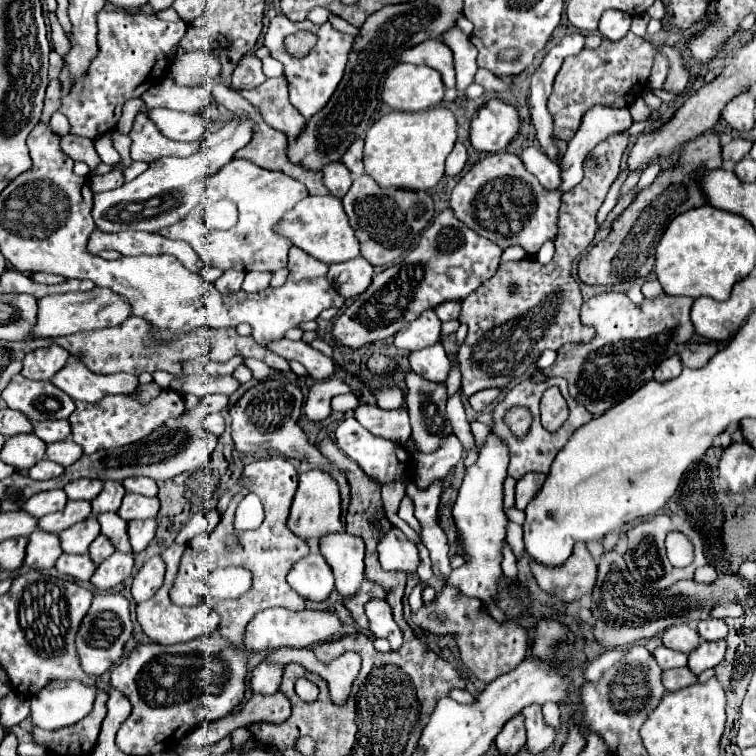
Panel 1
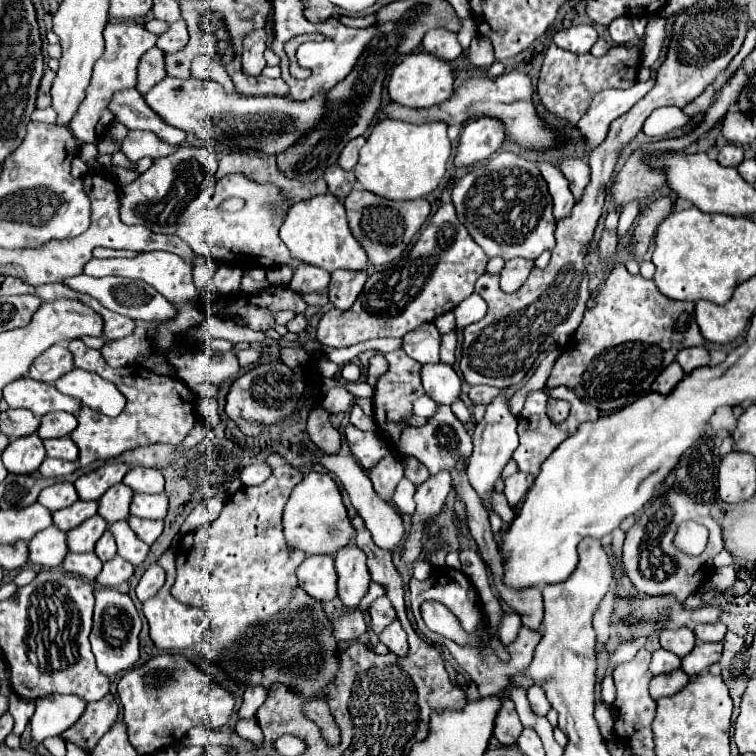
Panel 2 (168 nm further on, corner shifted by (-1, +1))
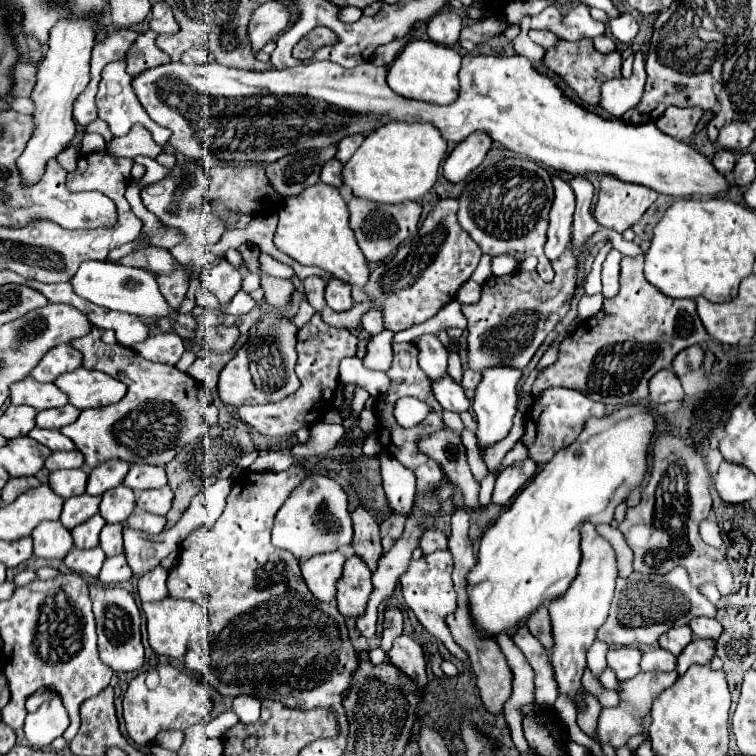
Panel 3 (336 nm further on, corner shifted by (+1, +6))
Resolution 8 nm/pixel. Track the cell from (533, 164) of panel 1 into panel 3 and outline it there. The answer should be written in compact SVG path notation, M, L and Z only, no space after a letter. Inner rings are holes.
M553 176L553 186L555 202L549 212L549 230L545 242L545 256L549 260L557 260L567 250L571 242L571 224L575 212L575 194L571 186L559 176Z

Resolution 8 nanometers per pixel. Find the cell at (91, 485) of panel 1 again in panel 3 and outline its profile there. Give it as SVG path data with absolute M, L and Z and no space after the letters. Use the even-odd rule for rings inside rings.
M109 460L89 472L89 482L87 482L87 494L91 496L101 496L109 488L117 488L125 474L129 470L129 464L121 460Z

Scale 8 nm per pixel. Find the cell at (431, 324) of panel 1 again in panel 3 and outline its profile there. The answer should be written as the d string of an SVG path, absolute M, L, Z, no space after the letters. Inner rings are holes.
M423 334L413 344L421 350L419 352L419 366L429 376L429 380L439 380L447 374L447 348L437 340L435 334Z

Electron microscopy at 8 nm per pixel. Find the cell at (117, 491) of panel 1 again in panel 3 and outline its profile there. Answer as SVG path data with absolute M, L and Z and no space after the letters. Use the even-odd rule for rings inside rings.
M117 486L103 494L101 516L109 524L125 522L133 510L135 510L135 492L133 490L125 488L125 486Z

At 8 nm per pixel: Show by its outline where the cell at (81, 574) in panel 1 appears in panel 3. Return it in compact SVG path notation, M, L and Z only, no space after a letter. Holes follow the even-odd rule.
M97 546L93 550L79 550L79 548L73 548L67 556L65 556L65 566L77 574L87 574L87 576L97 576L101 566L103 566L103 560L105 560L105 552Z

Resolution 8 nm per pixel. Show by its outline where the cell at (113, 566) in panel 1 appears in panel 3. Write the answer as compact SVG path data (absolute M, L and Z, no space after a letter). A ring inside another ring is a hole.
M125 554L107 558L97 578L99 578L99 582L105 584L105 586L127 582L127 580L131 578L131 568L129 568L129 564L127 564L127 560L125 560Z

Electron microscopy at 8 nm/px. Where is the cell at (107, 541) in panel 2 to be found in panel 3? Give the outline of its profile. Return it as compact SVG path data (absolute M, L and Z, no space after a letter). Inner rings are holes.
M105 524L101 530L101 548L107 556L123 552L123 524Z

